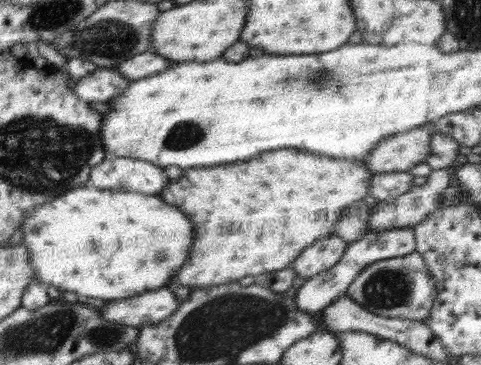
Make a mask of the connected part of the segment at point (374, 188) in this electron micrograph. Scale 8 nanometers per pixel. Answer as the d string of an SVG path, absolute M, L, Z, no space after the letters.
M408 171L385 172L375 174L371 179L369 195L378 201L393 201L397 196L407 193L413 188L414 176Z

